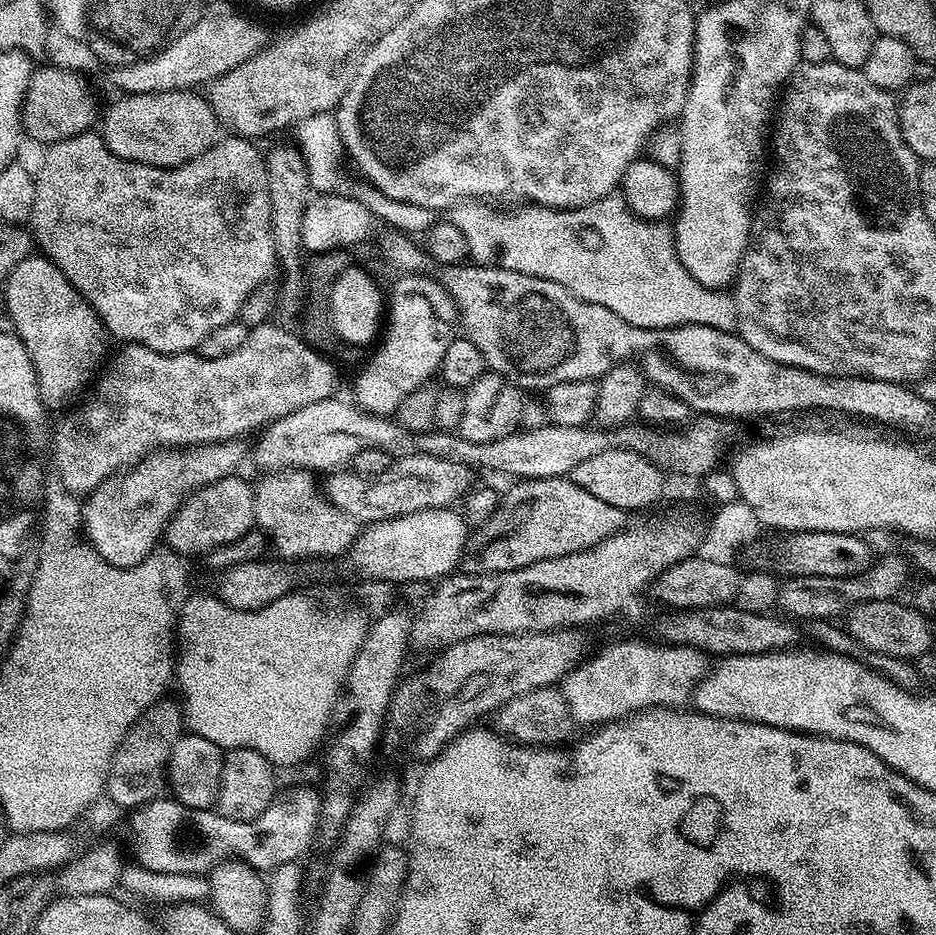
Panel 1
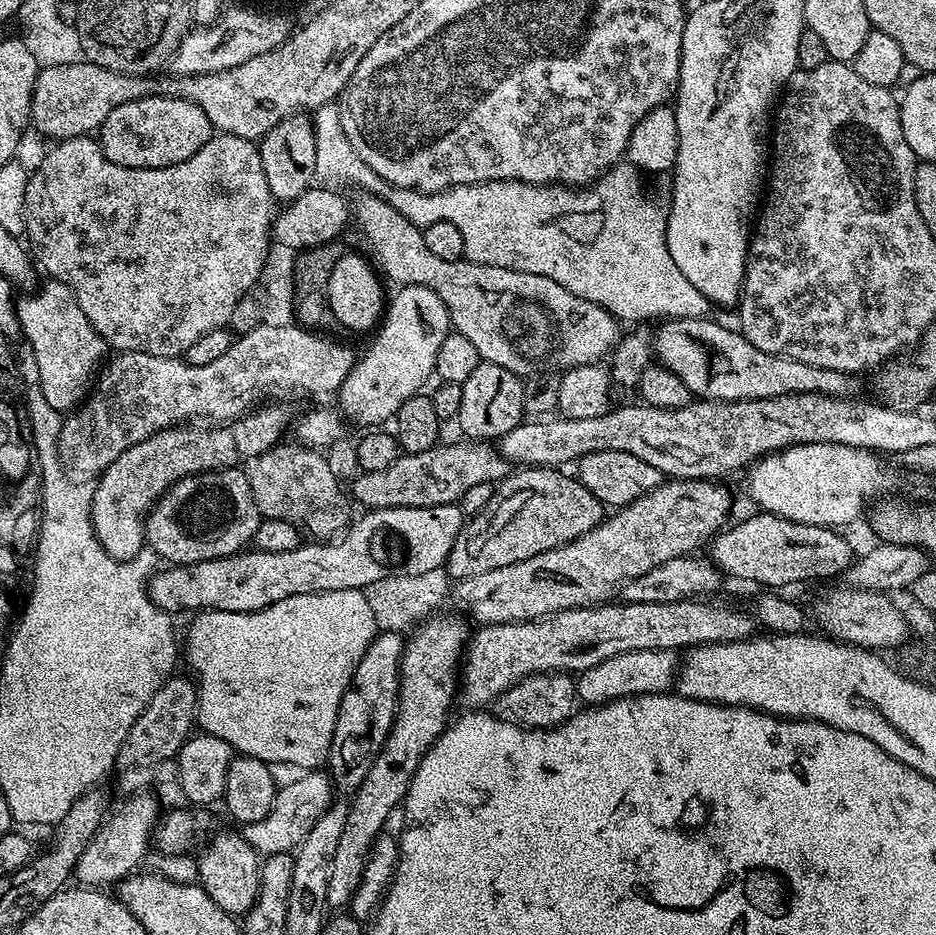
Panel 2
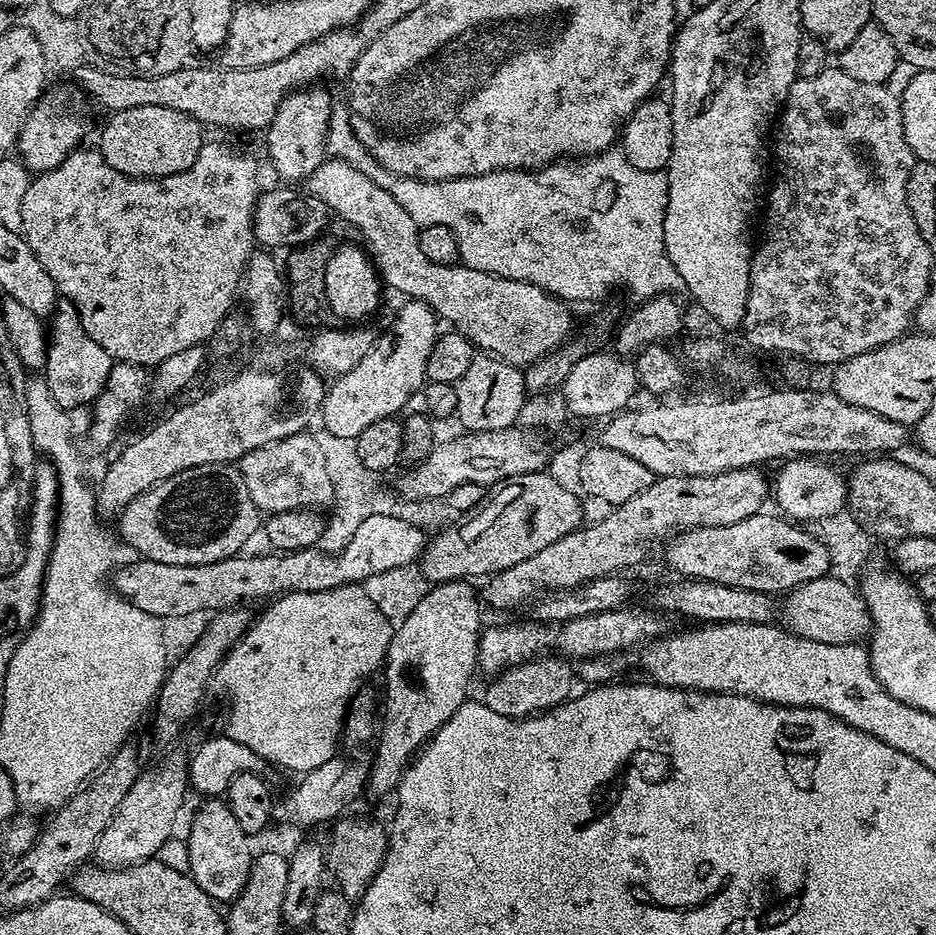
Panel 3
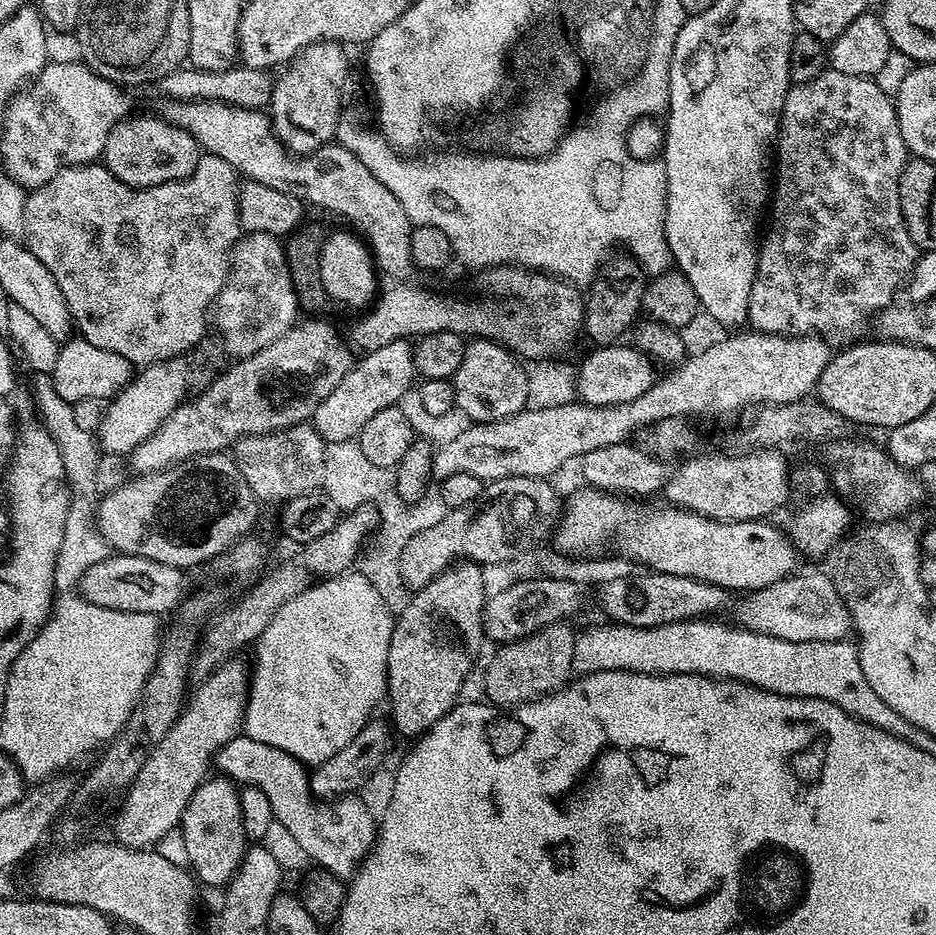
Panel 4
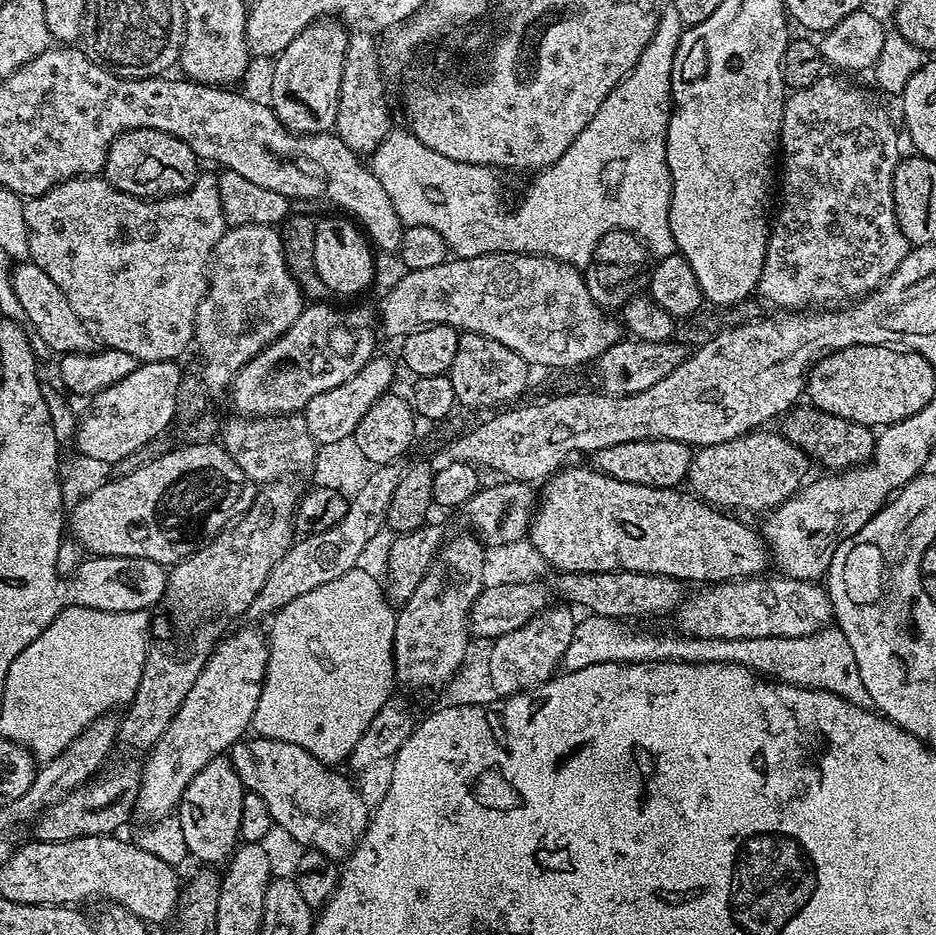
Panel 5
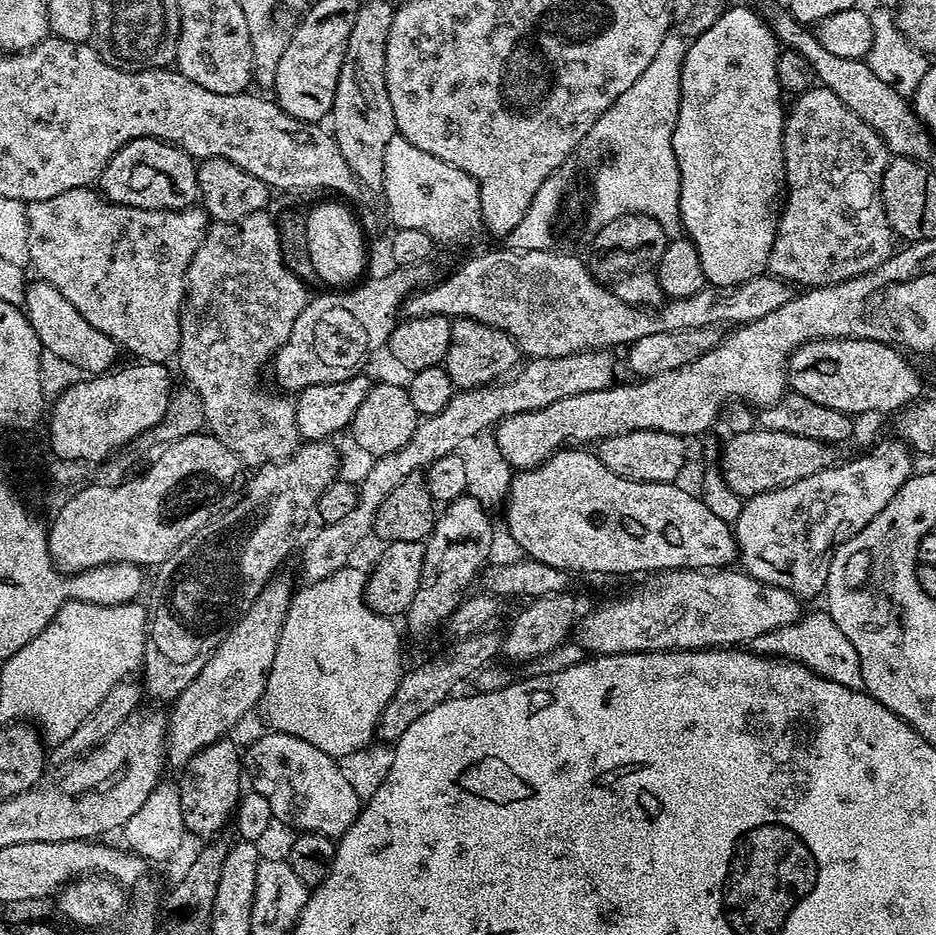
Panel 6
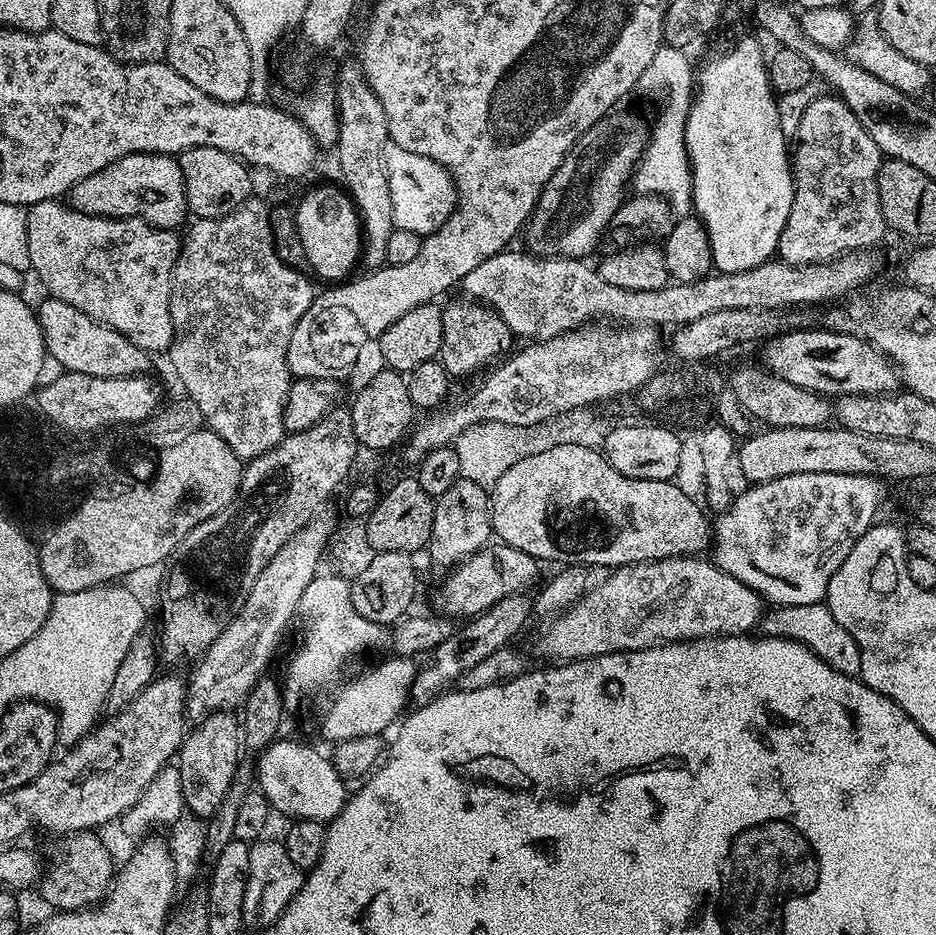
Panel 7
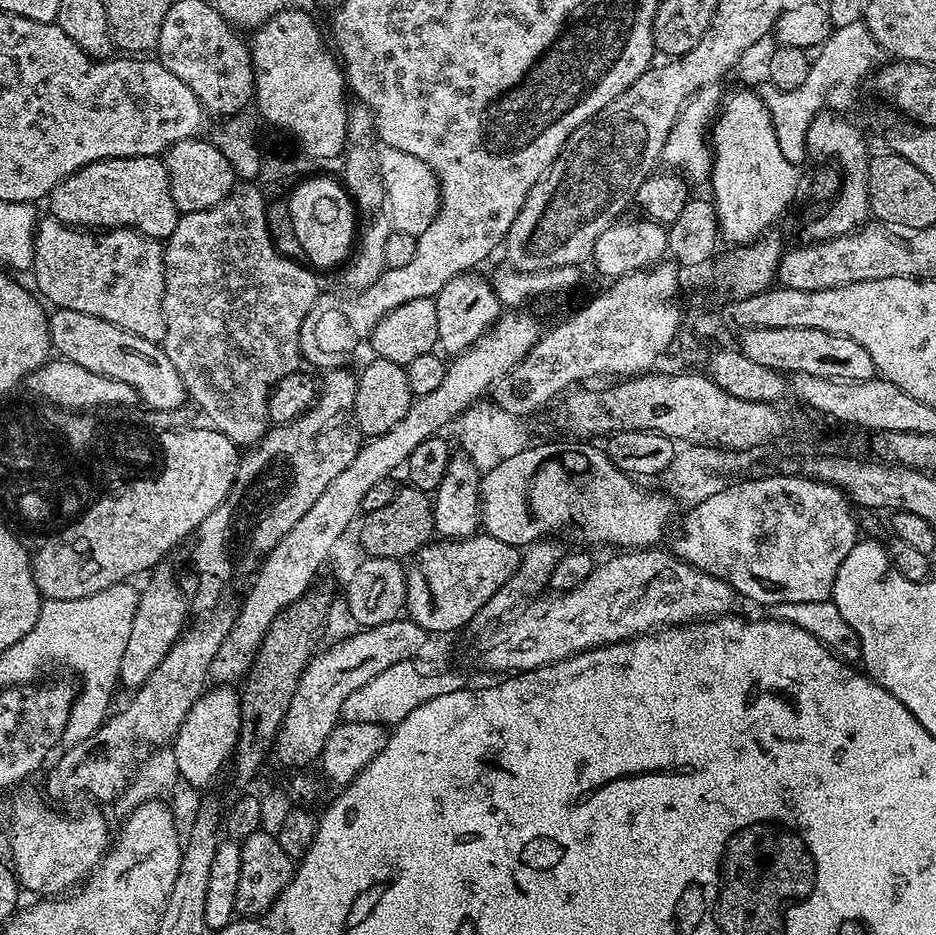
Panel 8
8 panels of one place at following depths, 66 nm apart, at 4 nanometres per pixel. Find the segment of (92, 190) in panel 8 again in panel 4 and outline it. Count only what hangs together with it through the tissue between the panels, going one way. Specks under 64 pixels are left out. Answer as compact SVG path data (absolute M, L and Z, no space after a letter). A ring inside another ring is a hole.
M129 114L118 121L106 138L102 163L126 186L149 188L166 182L184 180L198 166L202 149L200 143L186 130L165 120L163 115L136 116Z

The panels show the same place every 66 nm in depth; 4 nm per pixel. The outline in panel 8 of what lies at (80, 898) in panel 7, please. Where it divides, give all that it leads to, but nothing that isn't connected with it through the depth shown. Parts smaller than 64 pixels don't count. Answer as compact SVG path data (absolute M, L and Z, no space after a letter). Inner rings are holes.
M19 792L12 800L12 833L8 836L12 847L11 867L25 893L37 892L35 895L40 898L63 897L100 867L110 847L110 824L104 820L99 807L88 808L77 816L63 816L48 808L52 806L41 793L40 797L36 792Z

